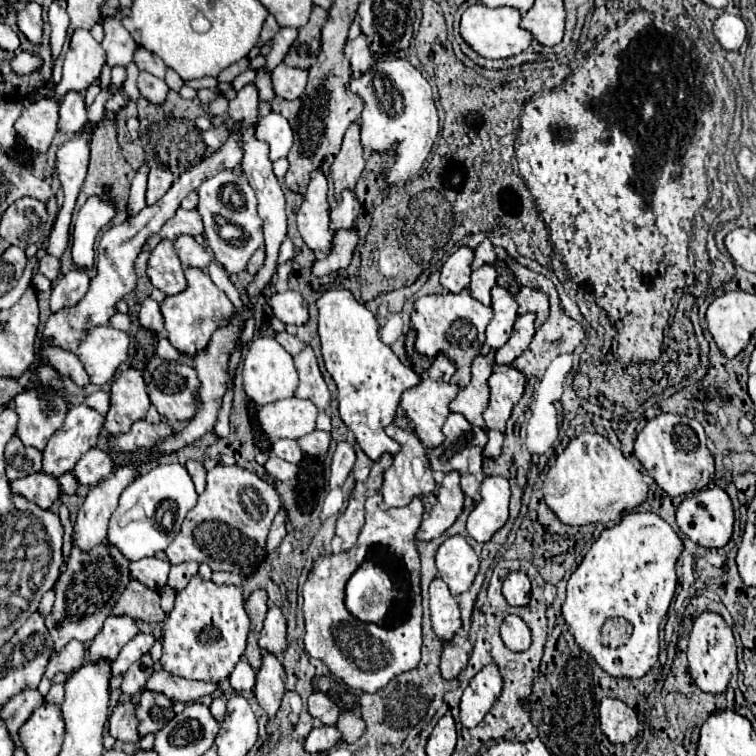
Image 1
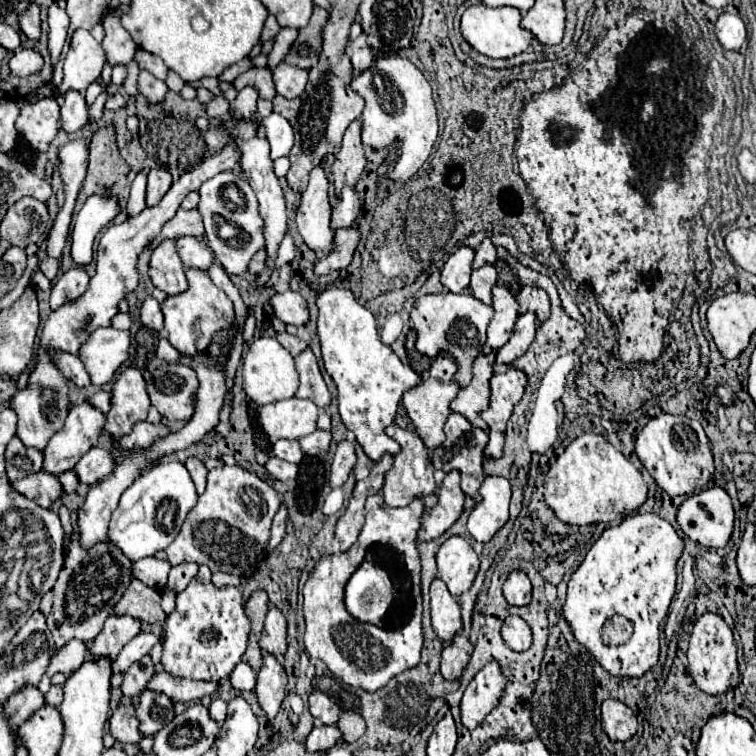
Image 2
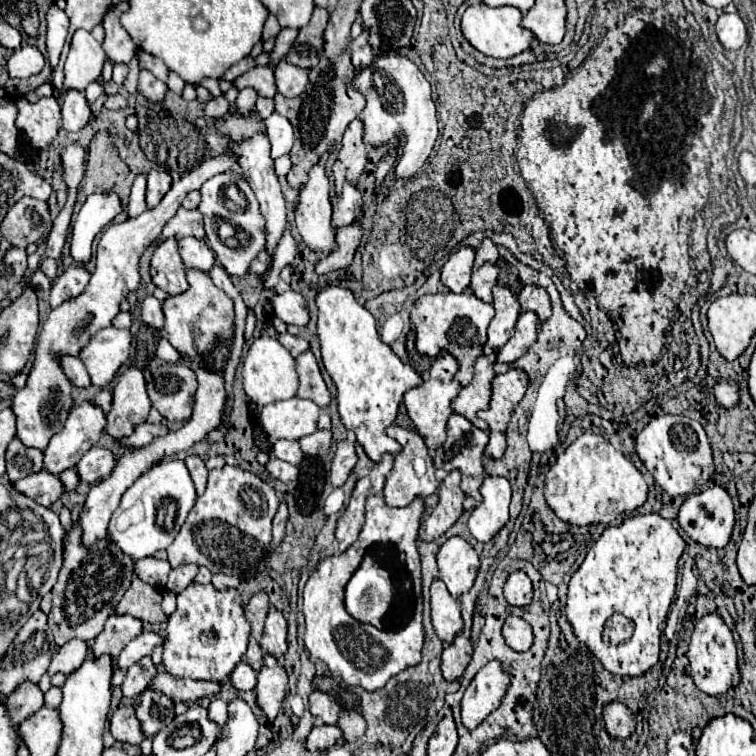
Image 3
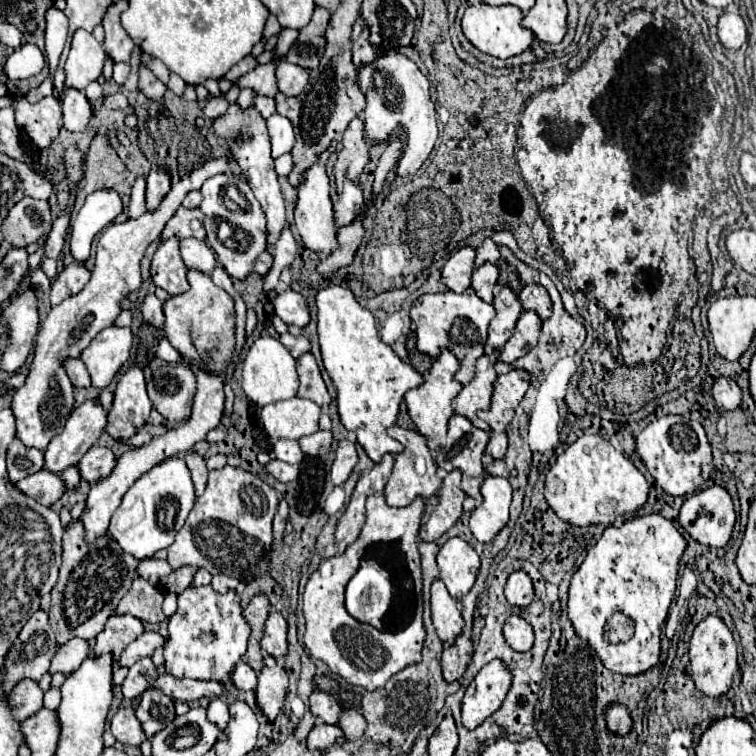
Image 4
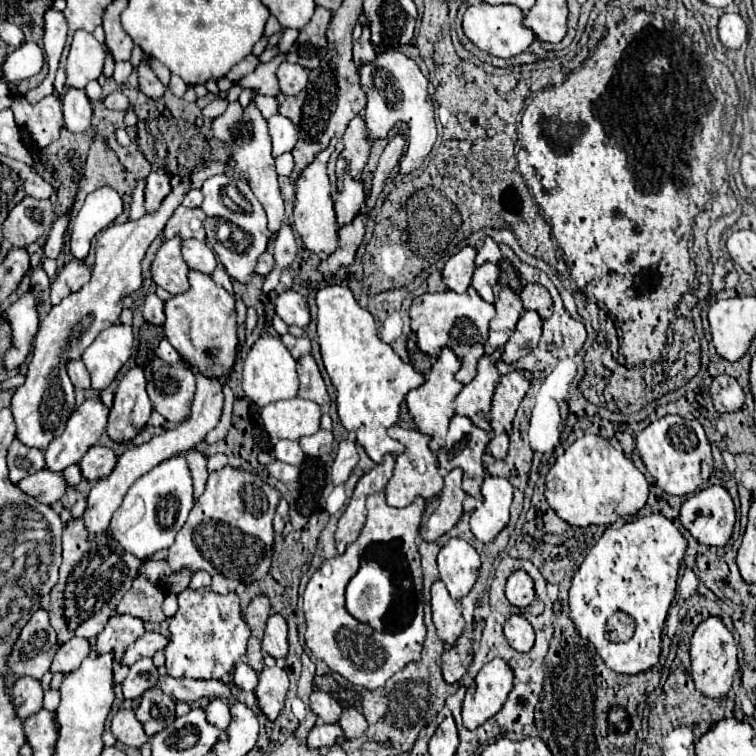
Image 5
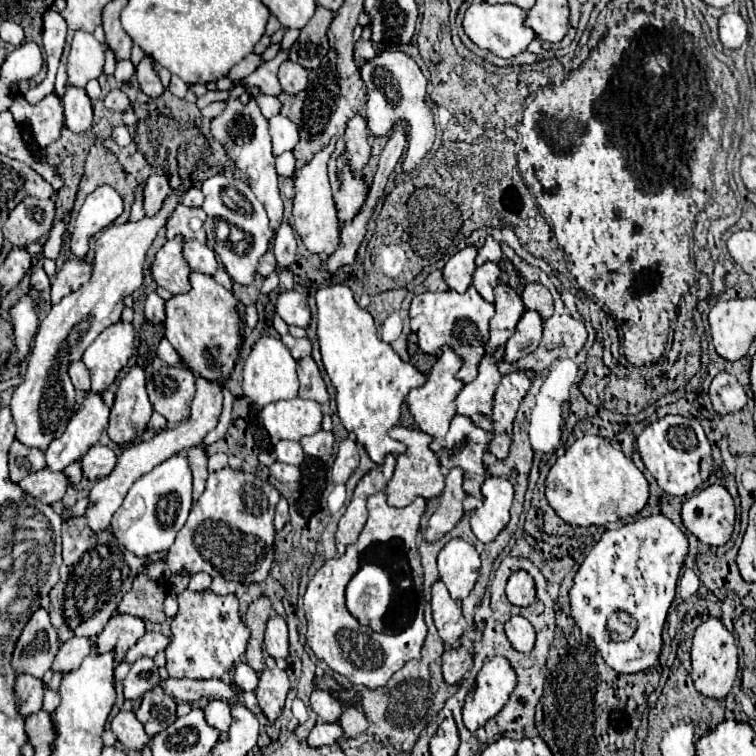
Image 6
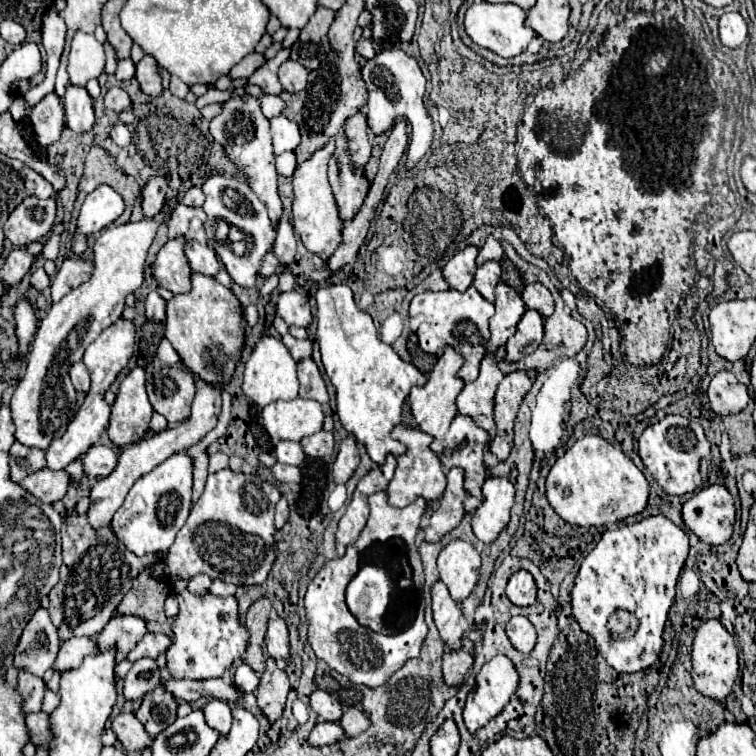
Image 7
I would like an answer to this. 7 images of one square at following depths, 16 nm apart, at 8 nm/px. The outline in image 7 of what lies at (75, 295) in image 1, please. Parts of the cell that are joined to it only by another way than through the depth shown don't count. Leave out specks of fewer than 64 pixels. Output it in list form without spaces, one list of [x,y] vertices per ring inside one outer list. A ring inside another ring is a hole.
[[[66,258],[52,280],[52,302],[60,302],[62,296],[84,284],[92,276],[92,268],[94,262],[86,258]]]

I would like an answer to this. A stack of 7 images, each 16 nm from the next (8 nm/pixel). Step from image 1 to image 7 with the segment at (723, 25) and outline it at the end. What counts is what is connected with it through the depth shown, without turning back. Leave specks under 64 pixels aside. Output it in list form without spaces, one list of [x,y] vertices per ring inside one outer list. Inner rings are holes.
[[[726,12],[720,16],[720,40],[726,48],[738,48],[746,42],[748,26],[738,12]]]

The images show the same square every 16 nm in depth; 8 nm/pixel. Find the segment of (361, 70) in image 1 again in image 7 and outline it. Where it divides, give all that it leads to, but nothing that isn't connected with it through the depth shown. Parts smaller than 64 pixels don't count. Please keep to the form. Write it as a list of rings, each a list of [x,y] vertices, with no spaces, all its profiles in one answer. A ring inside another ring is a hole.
[[[366,26],[364,32],[362,32],[362,38],[356,42],[356,58],[360,60],[370,60],[376,56],[376,50],[374,50],[374,44],[372,44],[372,28]]]

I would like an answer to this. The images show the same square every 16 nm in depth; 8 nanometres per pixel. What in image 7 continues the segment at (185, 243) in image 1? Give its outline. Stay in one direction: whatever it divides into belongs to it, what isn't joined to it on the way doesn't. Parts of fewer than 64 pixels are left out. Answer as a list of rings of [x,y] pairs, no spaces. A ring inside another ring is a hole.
[[[188,240],[186,246],[184,246],[184,254],[186,254],[186,260],[188,260],[188,264],[190,264],[190,268],[194,272],[214,276],[218,272],[218,268],[220,268],[216,252],[210,246],[204,246],[200,242]]]

